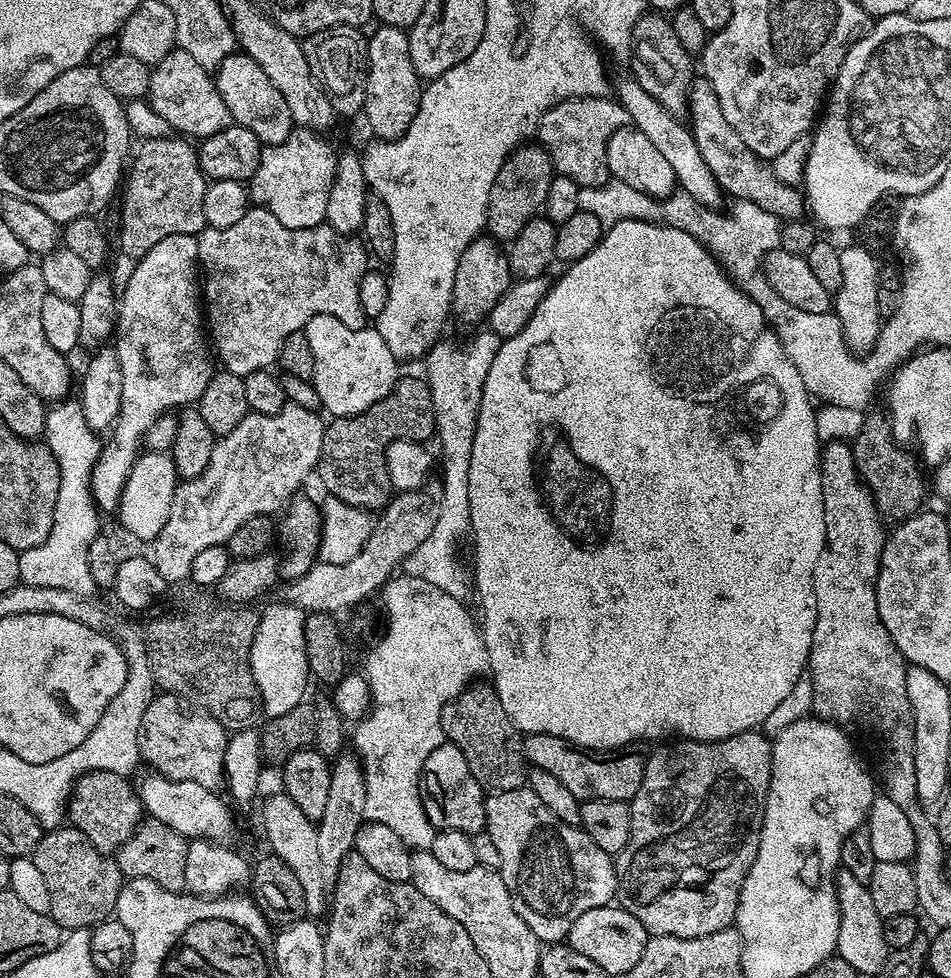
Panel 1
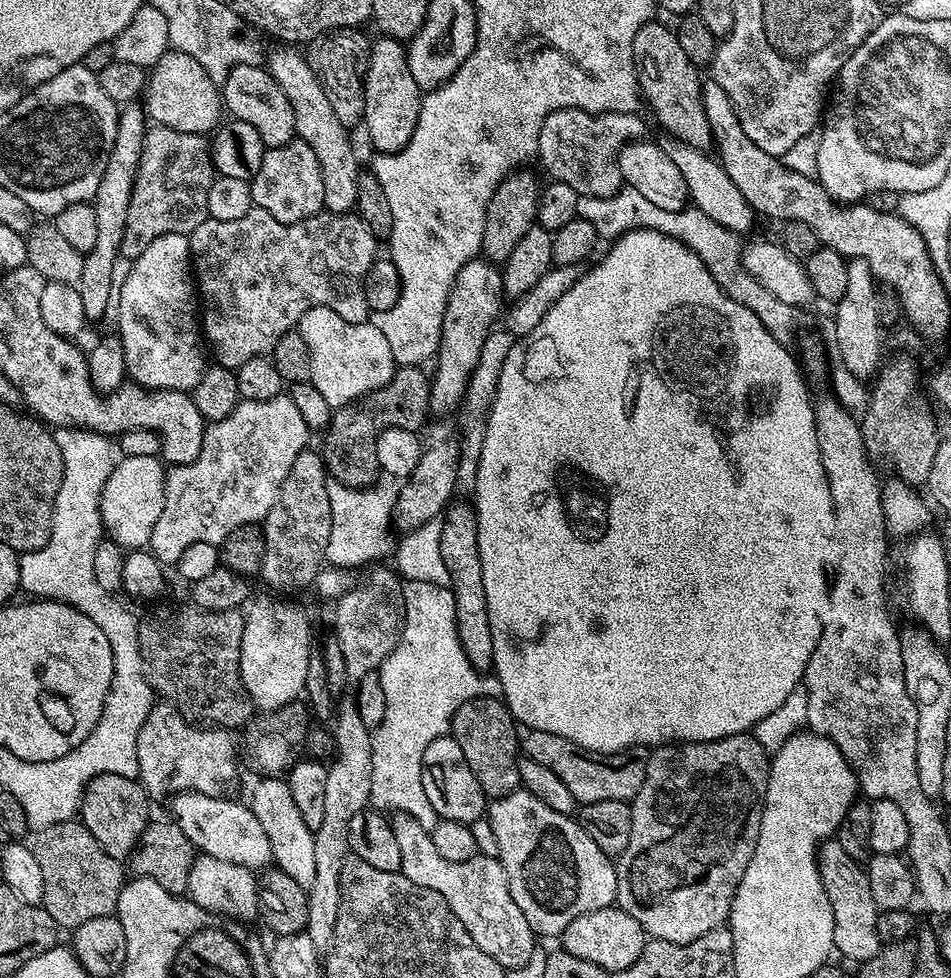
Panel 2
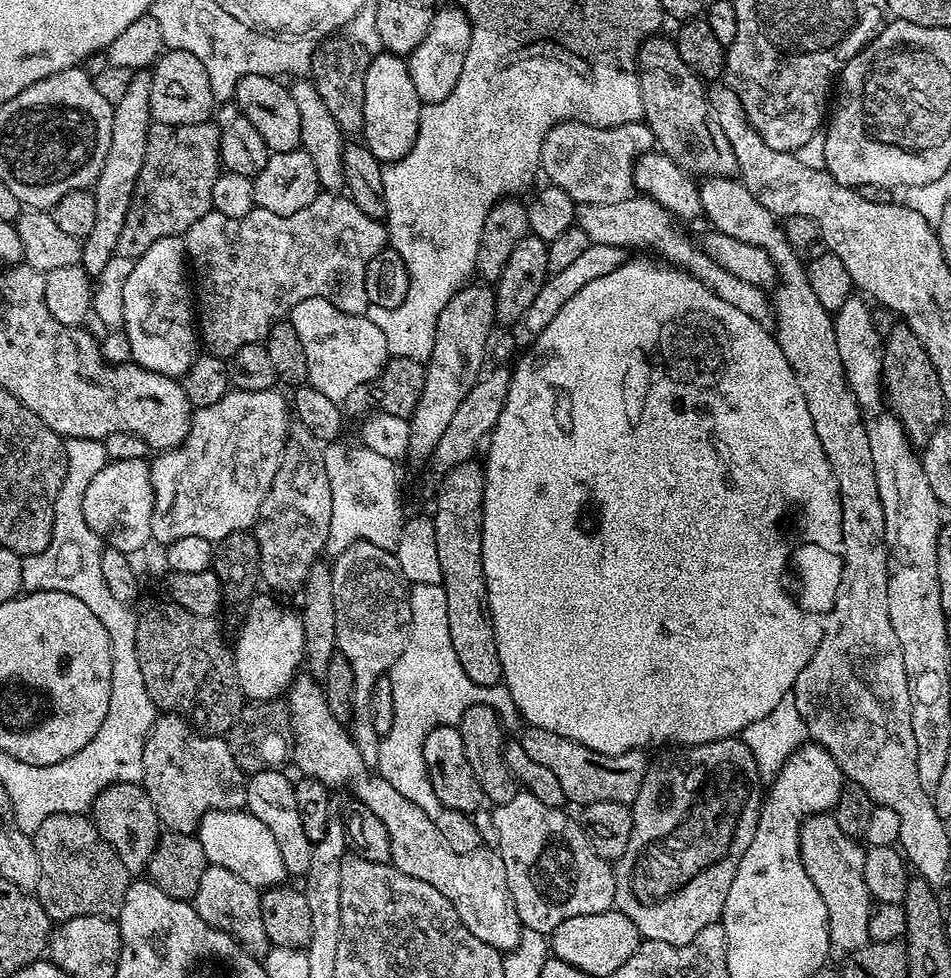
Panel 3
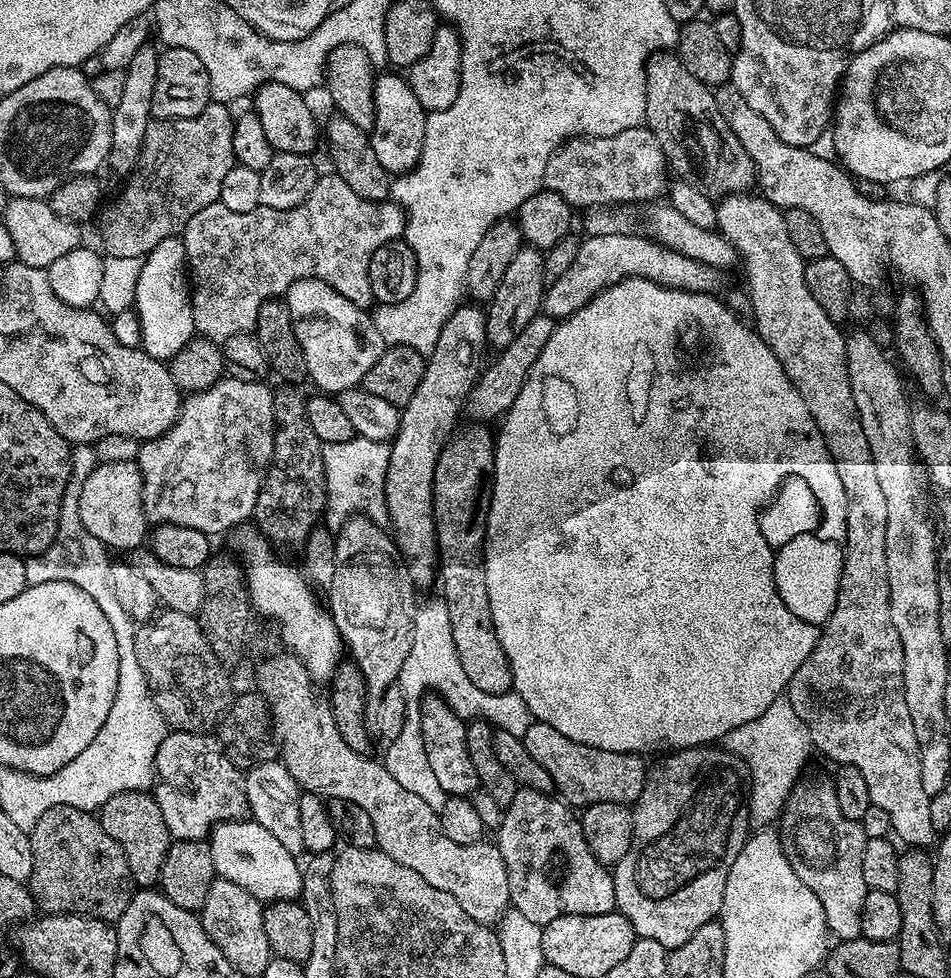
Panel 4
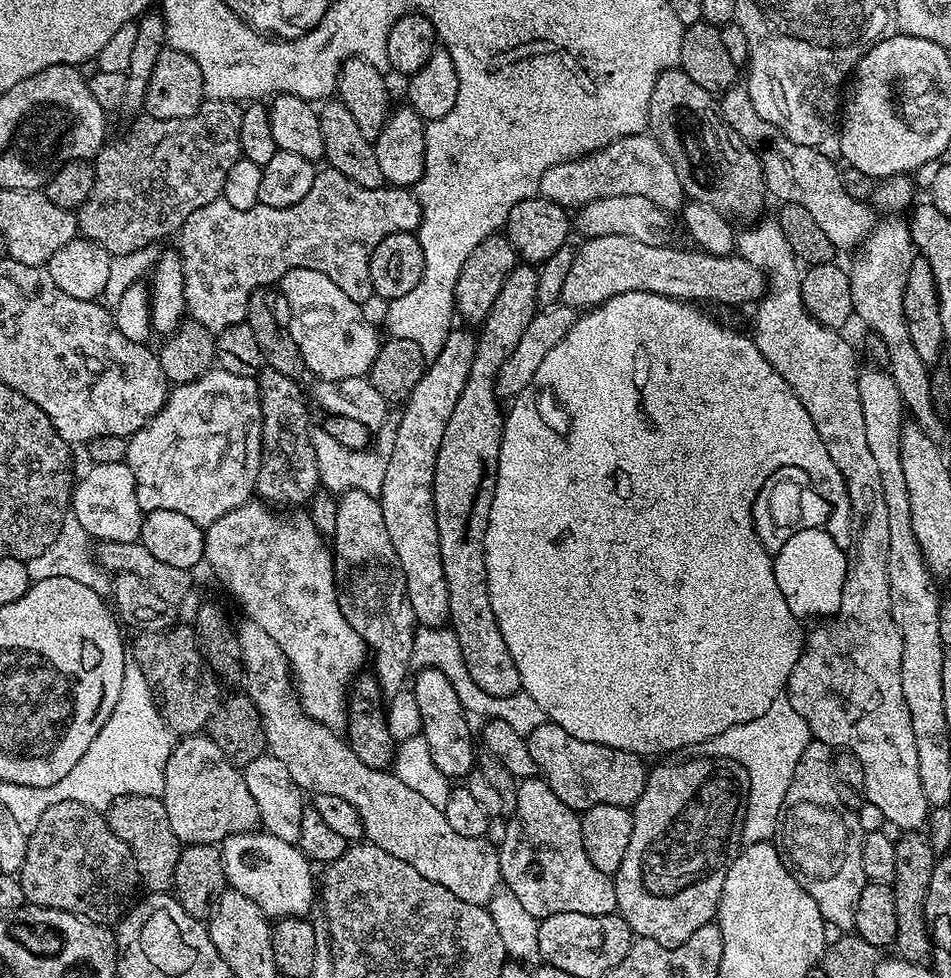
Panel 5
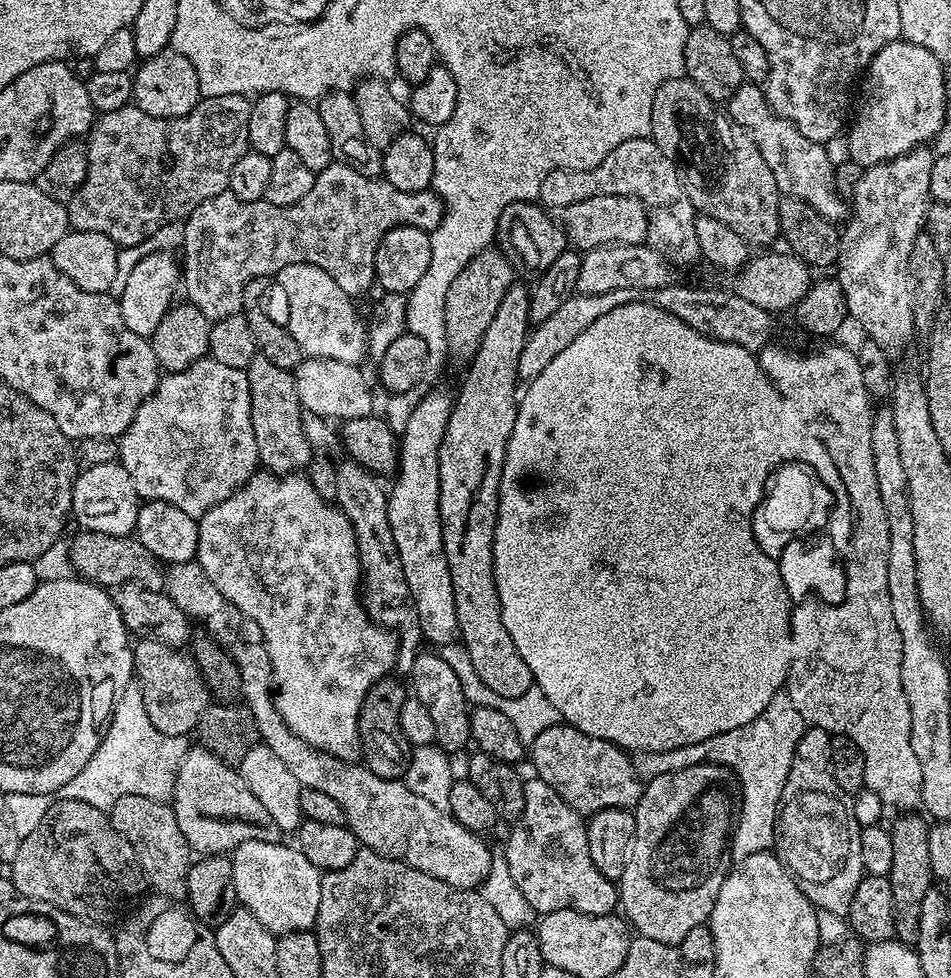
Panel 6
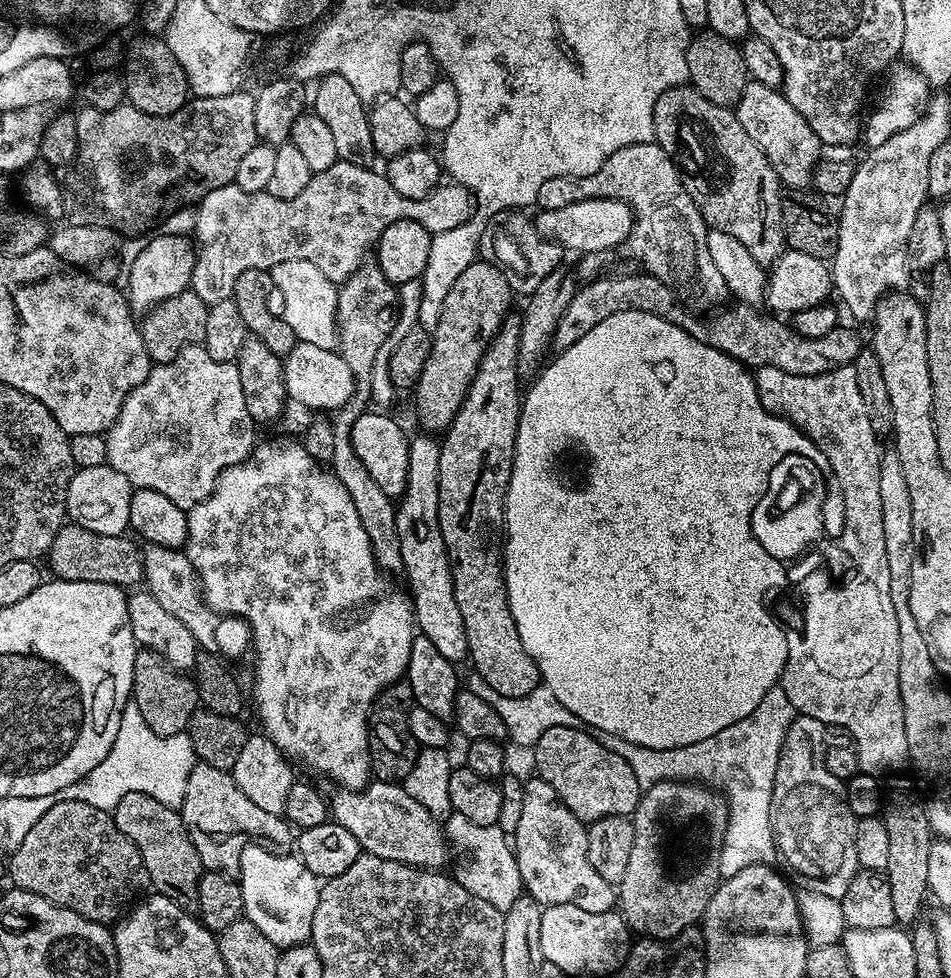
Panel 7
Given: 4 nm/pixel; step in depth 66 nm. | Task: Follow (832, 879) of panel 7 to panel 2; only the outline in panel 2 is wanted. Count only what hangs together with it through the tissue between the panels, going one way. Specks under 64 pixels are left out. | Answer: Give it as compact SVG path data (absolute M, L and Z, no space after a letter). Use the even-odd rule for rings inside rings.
M829 838L818 849L818 863L822 886L826 886L826 898L830 898L830 910L834 910L834 942L833 949L841 952L848 960L863 962L874 958L882 947L878 938L878 918L880 912L874 906L874 898L870 894L870 882L867 871L861 861L850 858L846 850L842 850L839 839Z

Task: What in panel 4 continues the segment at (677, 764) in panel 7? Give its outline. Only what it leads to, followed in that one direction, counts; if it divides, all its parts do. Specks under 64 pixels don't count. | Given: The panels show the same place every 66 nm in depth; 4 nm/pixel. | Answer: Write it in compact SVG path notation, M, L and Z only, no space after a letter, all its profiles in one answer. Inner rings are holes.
M788 695L770 702L770 710L766 710L766 714L758 714L754 722L746 722L746 726L730 730L730 734L724 736L722 747L740 759L752 775L752 790L748 797L751 827L759 830L773 825L797 787L808 755L814 752L810 730L806 730L806 722L798 718L794 706L790 706Z

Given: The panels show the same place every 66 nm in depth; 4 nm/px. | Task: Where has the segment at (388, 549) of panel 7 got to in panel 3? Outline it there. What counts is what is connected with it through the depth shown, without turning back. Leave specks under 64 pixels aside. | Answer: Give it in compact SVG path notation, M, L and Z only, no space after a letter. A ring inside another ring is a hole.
M360 540L337 555L331 572L337 622L336 647L339 655L350 662L350 670L354 670L350 735L365 767L374 768L378 762L381 733L374 730L372 691L378 678L388 676L394 662L402 658L402 650L406 650L412 625L408 601L410 583L399 568L395 551L372 545L369 540Z

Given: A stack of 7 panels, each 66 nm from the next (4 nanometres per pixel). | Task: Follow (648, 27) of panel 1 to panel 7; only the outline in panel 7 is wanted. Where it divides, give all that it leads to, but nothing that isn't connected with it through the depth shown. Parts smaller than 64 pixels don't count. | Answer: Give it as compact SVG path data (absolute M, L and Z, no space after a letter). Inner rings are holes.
M681 86L671 88L661 94L654 102L654 137L666 154L682 173L682 179L690 198L698 206L704 223L711 230L722 230L722 234L730 234L738 238L759 264L771 266L786 250L784 227L782 226L782 185L774 166L762 154L762 150L742 130L735 111L732 108L720 108L714 102L702 98L695 88Z

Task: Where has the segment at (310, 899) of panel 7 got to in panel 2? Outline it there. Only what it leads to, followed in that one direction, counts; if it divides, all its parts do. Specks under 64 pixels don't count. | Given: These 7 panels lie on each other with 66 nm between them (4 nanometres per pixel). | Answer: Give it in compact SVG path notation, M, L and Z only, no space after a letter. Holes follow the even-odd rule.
M197 792L177 793L171 799L174 822L199 853L233 862L234 865L260 870L271 863L272 851L262 824L251 807L231 797L210 796Z

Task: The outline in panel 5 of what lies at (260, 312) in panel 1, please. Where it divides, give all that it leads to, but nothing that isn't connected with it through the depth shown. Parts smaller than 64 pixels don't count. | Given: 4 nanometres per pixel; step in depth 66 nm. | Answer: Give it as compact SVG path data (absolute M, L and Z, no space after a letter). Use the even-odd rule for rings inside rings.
M329 167L317 171L310 194L306 194L302 202L294 202L294 206L279 208L258 203L250 210L234 210L234 206L223 198L215 200L202 206L202 210L194 210L178 229L178 255L184 271L187 315L214 334L226 330L226 326L243 324L248 319L249 296L259 288L279 285L281 278L295 268L309 268L326 274L326 278L333 280L354 301L373 299L370 258L374 246L390 234L416 232L419 226L420 201L409 189L358 186L358 182L352 182L346 174L338 174L338 170Z

